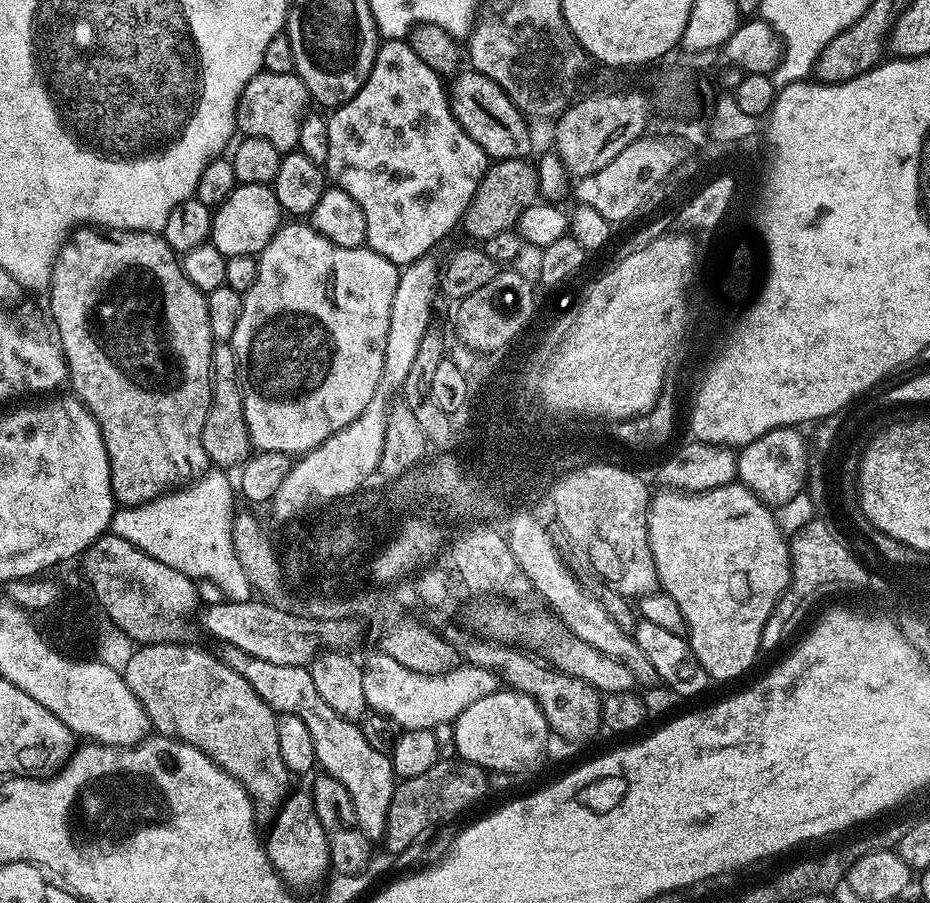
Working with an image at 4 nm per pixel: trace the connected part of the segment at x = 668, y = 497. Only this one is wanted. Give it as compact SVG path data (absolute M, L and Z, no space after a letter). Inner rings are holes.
M733 482L726 486L718 486L714 490L705 492L677 492L675 490L661 491L661 496L651 501L648 512L648 538L651 542L656 568L659 570L660 582L663 591L682 606L682 612L688 622L687 639L690 641L698 662L706 670L706 674L713 681L736 680L756 660L756 655L762 652L762 630L774 610L774 606L780 600L781 594L788 589L788 581L792 579L792 557L788 554L789 541L781 532L776 521L776 514L767 504L763 504L750 489L739 482Z

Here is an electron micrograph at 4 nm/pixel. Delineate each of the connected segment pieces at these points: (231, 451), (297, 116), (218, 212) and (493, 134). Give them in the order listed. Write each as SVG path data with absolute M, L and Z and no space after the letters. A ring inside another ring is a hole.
M231 343L216 344L212 350L212 405L202 428L202 446L206 446L209 461L217 469L239 469L248 463L254 449L244 417L244 389L240 367Z
M259 72L250 82L246 82L246 90L242 90L240 101L236 107L236 127L244 136L266 138L280 153L290 152L296 148L298 130L304 117L309 115L310 97L306 86L295 72L290 74L274 74Z
M237 184L235 190L212 214L210 243L222 255L256 256L282 226L282 213L276 191L266 184ZM281 219L281 220L280 220Z
M475 70L464 71L457 71L446 88L448 105L452 107L458 126L462 126L462 130L466 130L466 134L470 134L470 138L474 138L493 161L508 160L511 156L527 157L532 148L532 136L528 133L529 121L524 113L498 82Z

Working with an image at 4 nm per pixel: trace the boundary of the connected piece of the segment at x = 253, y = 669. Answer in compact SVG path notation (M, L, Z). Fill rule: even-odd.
M229 647L227 652L228 667L242 674L242 678L246 678L250 686L254 686L258 698L265 700L273 713L276 711L276 714L297 716L302 718L302 722L306 722L310 738L314 738L317 765L327 775L338 778L346 786L354 802L357 824L369 840L379 841L386 830L390 798L398 783L396 771L392 768L391 755L374 750L374 746L366 742L363 727L359 723L342 718L333 708L326 706L314 687L314 678L307 667L274 665L234 647Z

